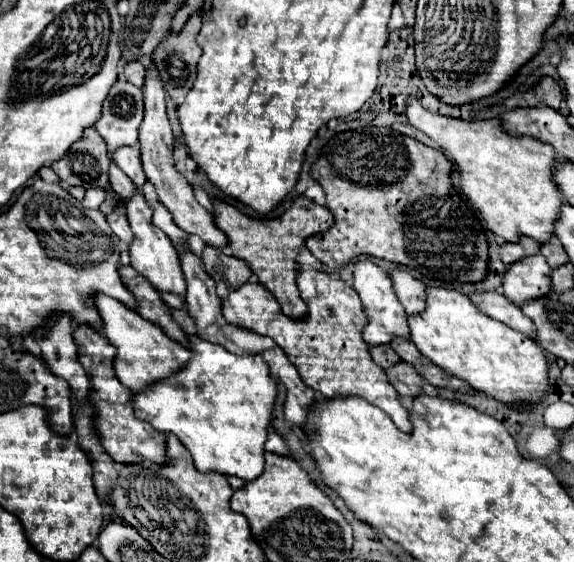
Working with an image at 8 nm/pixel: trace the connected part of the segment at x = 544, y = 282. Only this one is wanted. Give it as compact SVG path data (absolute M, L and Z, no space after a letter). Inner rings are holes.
M531 255L521 263L509 267L503 277L503 295L515 303L523 305L531 299L541 299L551 293L551 267L543 255Z

